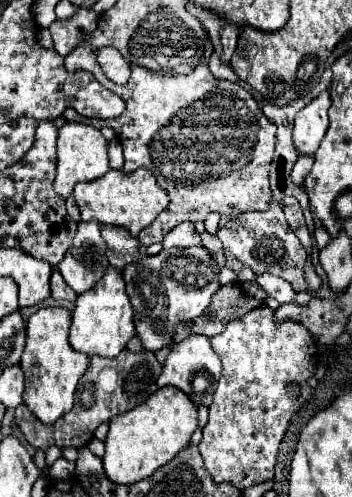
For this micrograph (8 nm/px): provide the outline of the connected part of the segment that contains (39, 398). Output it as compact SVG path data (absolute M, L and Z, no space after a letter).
M40 308L28 318L28 324L26 324L26 332L28 332L26 348L20 360L20 366L26 378L24 404L44 424L52 424L62 414L72 410L76 386L90 364L90 358L86 354L72 350L72 346L68 344L70 318L72 316L66 308Z

